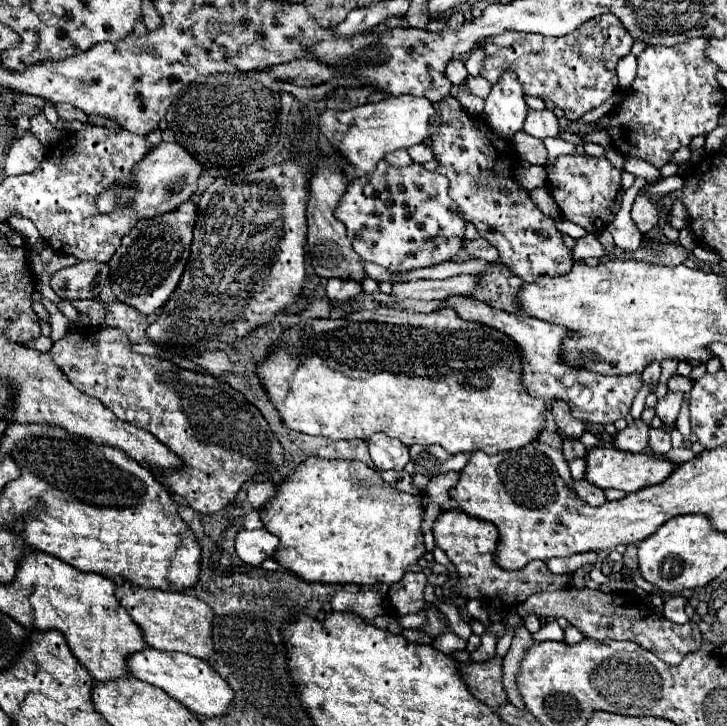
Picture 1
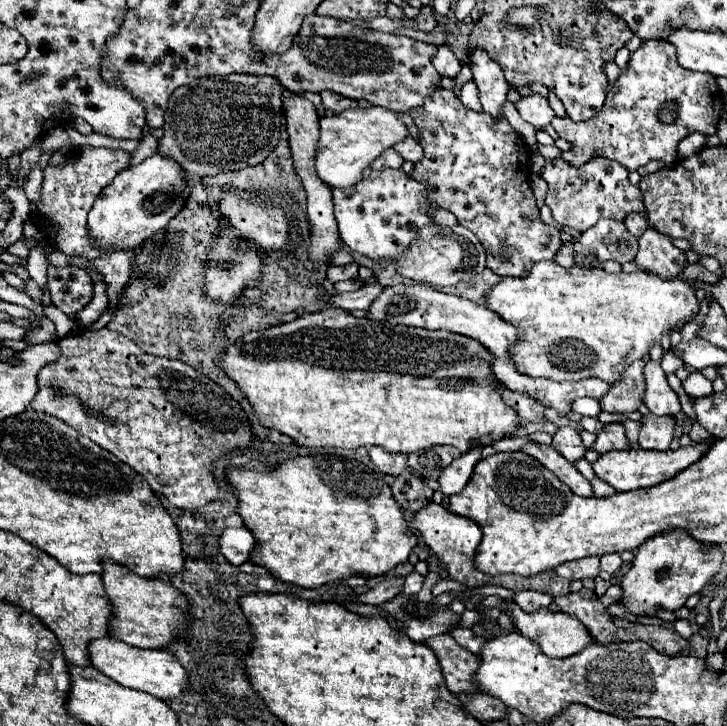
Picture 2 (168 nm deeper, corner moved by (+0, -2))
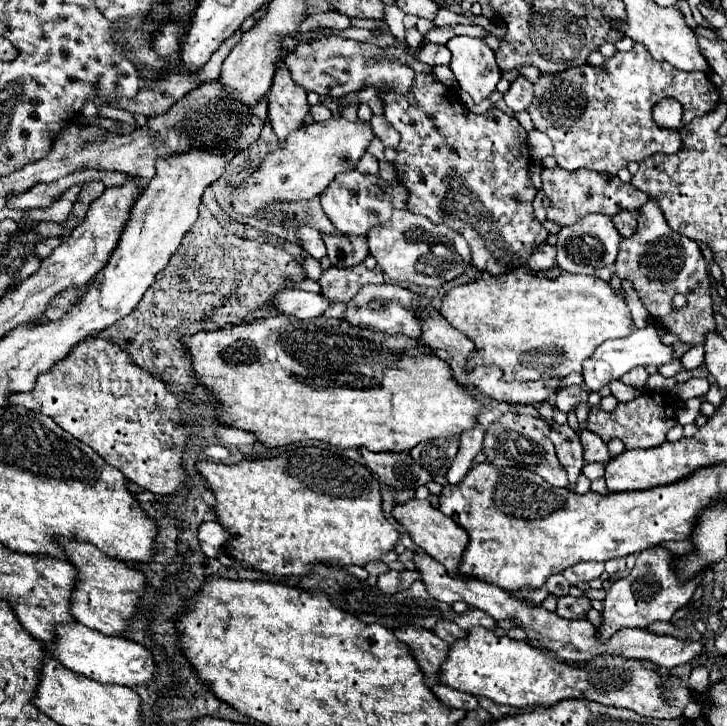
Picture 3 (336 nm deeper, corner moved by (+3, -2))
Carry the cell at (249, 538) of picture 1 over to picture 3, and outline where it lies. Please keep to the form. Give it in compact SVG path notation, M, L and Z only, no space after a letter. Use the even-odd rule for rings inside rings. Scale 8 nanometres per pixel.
M203 522L197 528L197 540L205 556L217 558L223 552L225 542L229 540L229 532L219 522Z

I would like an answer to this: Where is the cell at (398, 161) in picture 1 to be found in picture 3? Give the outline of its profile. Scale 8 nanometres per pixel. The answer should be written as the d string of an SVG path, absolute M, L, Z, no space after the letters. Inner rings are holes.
M365 154L365 156L361 156L361 160L359 160L359 164L357 164L357 170L359 170L361 174L377 174L377 172L379 172L379 162L377 162L375 156Z

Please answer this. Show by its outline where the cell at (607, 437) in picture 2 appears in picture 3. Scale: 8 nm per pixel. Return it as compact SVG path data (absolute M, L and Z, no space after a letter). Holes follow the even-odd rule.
M583 430L579 434L579 438L581 438L583 450L585 450L585 460L587 462L609 462L607 444L597 434L593 434L589 430Z

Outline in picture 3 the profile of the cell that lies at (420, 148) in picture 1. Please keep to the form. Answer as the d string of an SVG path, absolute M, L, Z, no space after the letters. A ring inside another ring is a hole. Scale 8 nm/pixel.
M373 116L373 118L371 118L371 128L373 128L375 136L379 136L379 140L381 140L385 146L395 148L395 146L399 144L399 134L395 132L395 128L393 128L383 116Z

